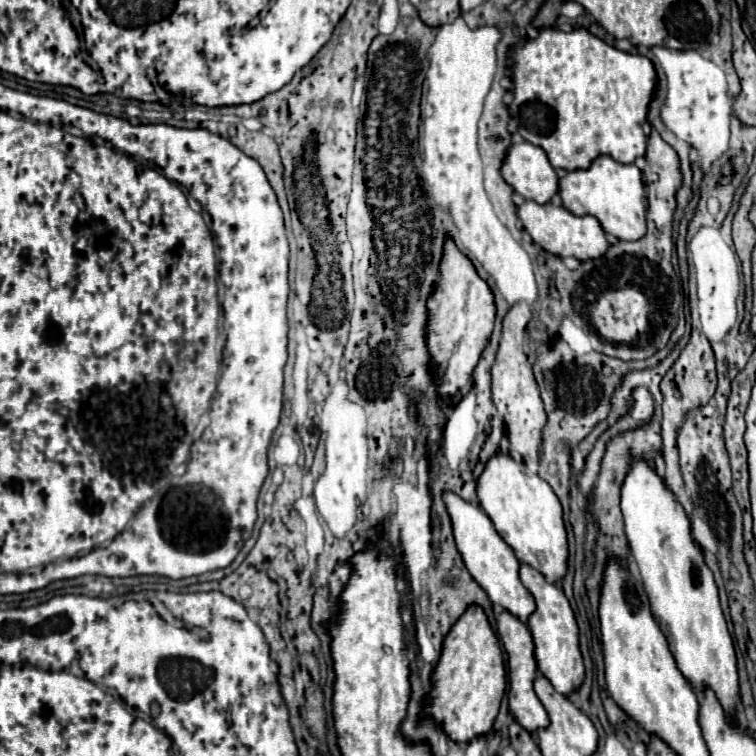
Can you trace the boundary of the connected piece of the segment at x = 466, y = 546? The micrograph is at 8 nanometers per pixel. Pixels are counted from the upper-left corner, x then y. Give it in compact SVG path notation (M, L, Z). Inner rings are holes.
M443 493L443 499L447 505L449 517L451 517L457 549L463 555L463 561L465 561L471 577L487 591L493 605L509 611L511 615L515 615L517 619L527 623L529 615L535 611L535 599L531 597L531 593L527 593L525 585L519 579L521 561L517 559L515 551L501 539L501 535L495 531L491 519L487 517L487 513L481 507L477 507L473 503L465 503L455 493Z

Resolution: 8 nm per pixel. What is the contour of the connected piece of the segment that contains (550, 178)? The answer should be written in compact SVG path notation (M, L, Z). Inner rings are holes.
M531 143L513 145L503 163L503 179L529 201L549 203L559 193L559 177L551 167L547 153Z

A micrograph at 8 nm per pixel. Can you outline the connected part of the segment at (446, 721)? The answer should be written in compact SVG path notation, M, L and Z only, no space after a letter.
M471 605L453 625L443 643L443 653L433 673L431 703L425 713L431 715L453 741L467 743L471 737L491 731L499 703L505 695L505 685L507 673L499 639L493 633L483 607Z

